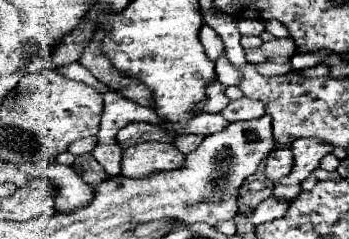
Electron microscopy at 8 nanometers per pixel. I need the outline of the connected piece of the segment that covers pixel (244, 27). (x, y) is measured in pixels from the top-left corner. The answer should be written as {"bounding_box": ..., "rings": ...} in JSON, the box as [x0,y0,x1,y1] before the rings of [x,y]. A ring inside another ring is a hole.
{"bounding_box":[237,18,265,36],"rings":[[[242,18],[238,20],[237,26],[242,36],[259,36],[265,31],[264,22],[261,22],[261,20]]]}

